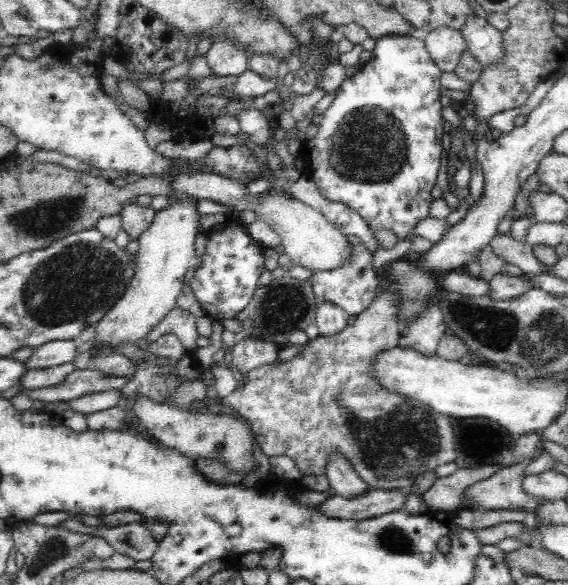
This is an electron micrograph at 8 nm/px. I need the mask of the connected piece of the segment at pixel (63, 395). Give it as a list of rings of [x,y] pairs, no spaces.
[[[88,368],[71,372],[60,384],[46,388],[22,388],[16,395],[24,395],[31,401],[70,402],[102,390],[117,388],[123,390],[128,379],[105,375],[97,369]]]

